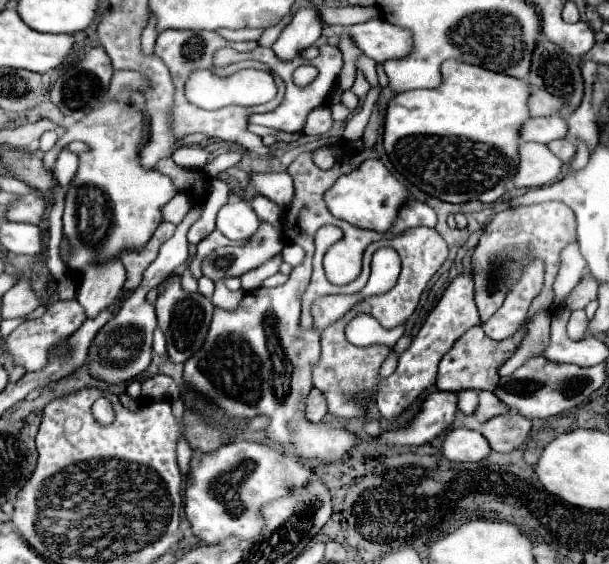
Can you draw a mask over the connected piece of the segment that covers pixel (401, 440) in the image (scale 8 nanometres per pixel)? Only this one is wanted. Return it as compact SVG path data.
M434 390L432 394L428 394L424 398L418 414L406 426L386 430L378 438L372 438L372 440L378 440L378 442L382 442L386 446L418 446L418 444L426 444L426 442L434 440L438 434L442 434L454 422L454 414L456 414L456 394L454 392Z

